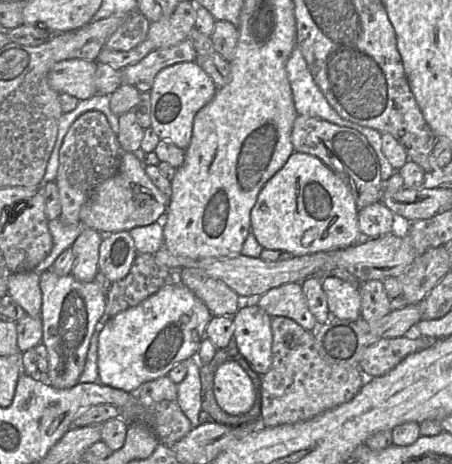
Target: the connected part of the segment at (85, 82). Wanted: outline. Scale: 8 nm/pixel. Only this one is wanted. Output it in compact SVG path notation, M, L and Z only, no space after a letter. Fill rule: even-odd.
M80 58L59 61L50 69L48 83L59 94L88 99L98 93L95 85L97 63Z

